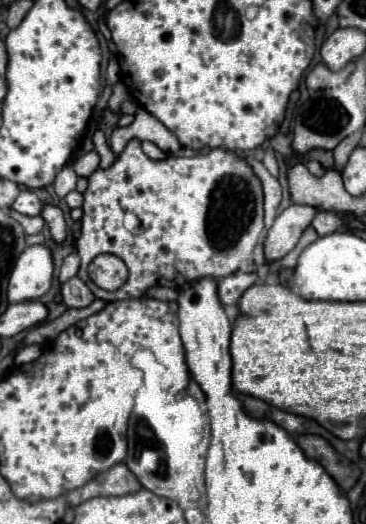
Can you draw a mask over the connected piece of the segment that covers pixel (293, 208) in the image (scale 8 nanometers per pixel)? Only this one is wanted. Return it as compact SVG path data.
M290 204L272 224L264 238L266 260L278 260L286 256L302 238L318 210L308 204Z

